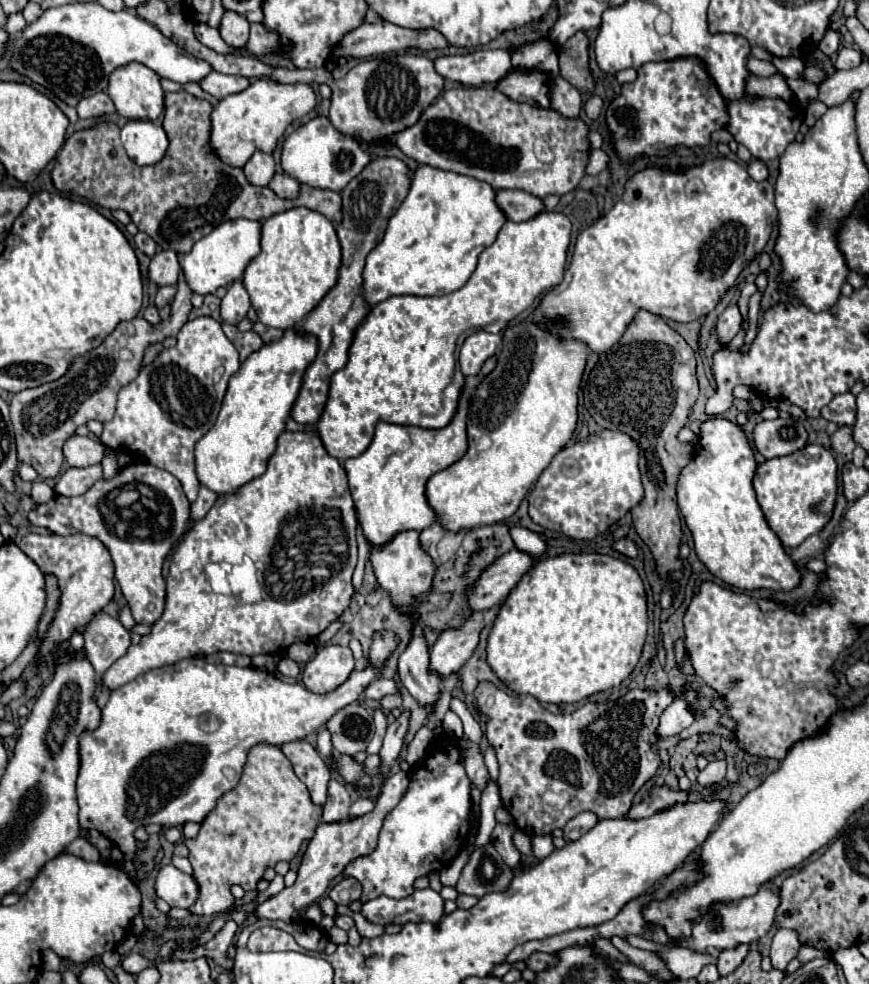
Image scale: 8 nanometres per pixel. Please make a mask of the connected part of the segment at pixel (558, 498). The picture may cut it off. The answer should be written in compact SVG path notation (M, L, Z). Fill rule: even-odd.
M600 430L574 446L562 448L528 496L530 518L576 540L600 536L642 502L644 488L638 460L640 444L620 430Z

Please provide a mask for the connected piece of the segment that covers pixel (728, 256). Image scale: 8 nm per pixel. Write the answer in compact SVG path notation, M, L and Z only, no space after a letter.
M718 158L718 160L708 160L702 166L694 166L690 170L686 170L684 174L672 174L672 172L662 172L656 168L648 168L644 172L638 172L632 180L628 180L626 184L626 192L622 196L622 200L606 214L602 216L596 224L588 226L584 232L580 232L576 246L574 246L574 254L572 254L572 262L564 274L564 280L552 288L544 300L540 302L540 306L534 310L534 322L542 324L542 322L554 322L556 318L566 320L564 328L554 326L552 330L568 336L568 338L576 338L582 340L590 346L592 352L606 352L608 348L612 348L624 334L626 326L632 322L634 314L638 310L648 310L656 316L662 316L666 320L674 320L674 322L692 322L698 320L706 314L710 314L716 304L722 300L722 296L736 284L740 272L762 252L762 248L766 246L766 242L770 240L770 234L776 226L776 218L778 218L778 210L774 204L774 188L768 182L756 182L750 178L750 174L746 172L744 166L740 166L738 162L730 160L730 158Z

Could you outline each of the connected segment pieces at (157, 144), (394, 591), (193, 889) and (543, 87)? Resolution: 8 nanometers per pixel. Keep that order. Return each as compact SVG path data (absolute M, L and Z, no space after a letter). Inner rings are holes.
M130 120L130 122L126 122L122 132L120 132L120 138L122 138L122 144L126 144L126 152L128 152L130 160L136 162L138 166L158 164L168 150L168 136L166 136L164 128L156 126L150 120Z
M414 530L400 532L398 536L394 536L390 544L386 544L386 548L372 548L370 558L374 564L378 584L382 590L390 594L390 600L396 606L396 610L408 618L416 618L420 608L418 596L422 596L424 592L430 592L432 580L436 576L436 564L430 558L430 554L422 548L420 534Z
M162 866L156 876L156 896L170 906L188 908L198 896L198 884L192 876L180 872L176 866Z
M512 70L506 78L498 82L498 90L512 100L534 104L536 108L548 108L548 76L542 72L522 72Z

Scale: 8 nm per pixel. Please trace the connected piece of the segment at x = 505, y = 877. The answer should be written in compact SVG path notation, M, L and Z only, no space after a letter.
M492 844L474 850L468 864L464 866L456 890L482 898L490 892L506 892L514 878L514 870L504 864L502 856Z

